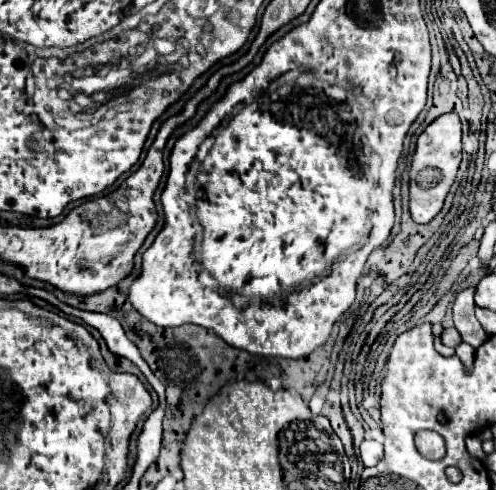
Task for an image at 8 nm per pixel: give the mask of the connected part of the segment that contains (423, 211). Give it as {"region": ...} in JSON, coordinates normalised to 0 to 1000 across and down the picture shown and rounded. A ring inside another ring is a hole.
{"region":[[[905,229],[869,249],[857,269],[841,282],[841,302],[833,314],[829,347],[825,347],[825,433],[841,457],[869,453],[917,367],[917,355],[929,335],[929,249],[925,237]]]}

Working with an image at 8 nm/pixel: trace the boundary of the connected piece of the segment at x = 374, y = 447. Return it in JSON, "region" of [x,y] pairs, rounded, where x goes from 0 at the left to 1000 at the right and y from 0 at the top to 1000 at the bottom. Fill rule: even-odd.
{"region":[[[736,898],[728,906],[728,939],[736,951],[756,951],[764,939],[772,935],[772,910],[752,902],[752,898]]]}

